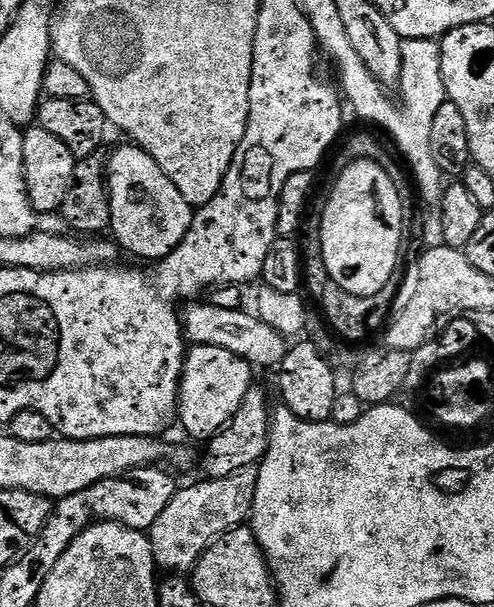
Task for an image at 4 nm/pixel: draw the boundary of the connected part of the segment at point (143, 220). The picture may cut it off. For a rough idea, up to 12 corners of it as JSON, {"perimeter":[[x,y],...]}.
{"perimeter":[[135,145],[108,159],[111,234],[159,261],[194,208]]}

